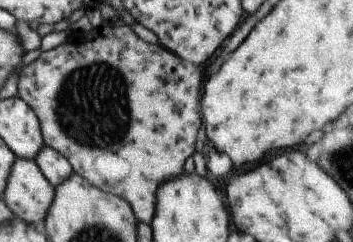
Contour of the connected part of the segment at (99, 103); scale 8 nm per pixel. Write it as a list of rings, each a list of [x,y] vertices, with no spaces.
[[[105,20],[99,27],[92,27],[87,34],[71,34],[62,45],[50,51],[44,51],[40,56],[28,63],[19,73],[17,80],[18,96],[22,97],[37,112],[41,120],[41,131],[44,133],[45,144],[55,148],[69,158],[76,173],[86,177],[93,185],[104,192],[112,193],[127,200],[139,221],[152,224],[157,214],[157,192],[161,184],[168,179],[176,179],[184,172],[184,162],[196,150],[196,136],[202,128],[202,114],[200,114],[200,90],[202,90],[202,70],[193,62],[185,61],[162,44],[151,44],[136,36],[136,32],[125,25],[115,21]]]

